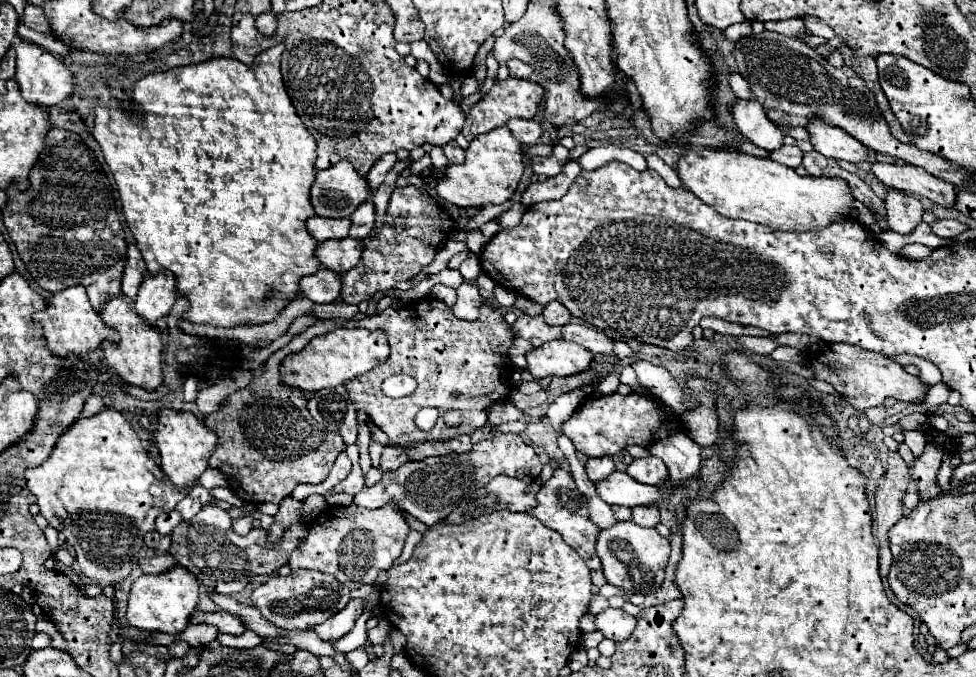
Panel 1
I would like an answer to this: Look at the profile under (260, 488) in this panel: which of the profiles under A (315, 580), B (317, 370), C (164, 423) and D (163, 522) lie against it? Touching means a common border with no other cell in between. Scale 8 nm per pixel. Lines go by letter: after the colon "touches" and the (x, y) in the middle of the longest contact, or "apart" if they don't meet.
A: apart
B: touches (300, 351)
C: touches (216, 439)
D: apart

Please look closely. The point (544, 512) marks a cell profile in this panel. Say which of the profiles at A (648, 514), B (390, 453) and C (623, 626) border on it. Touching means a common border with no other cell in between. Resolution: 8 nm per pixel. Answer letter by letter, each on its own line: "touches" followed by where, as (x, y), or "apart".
A: apart
B: apart
C: apart

